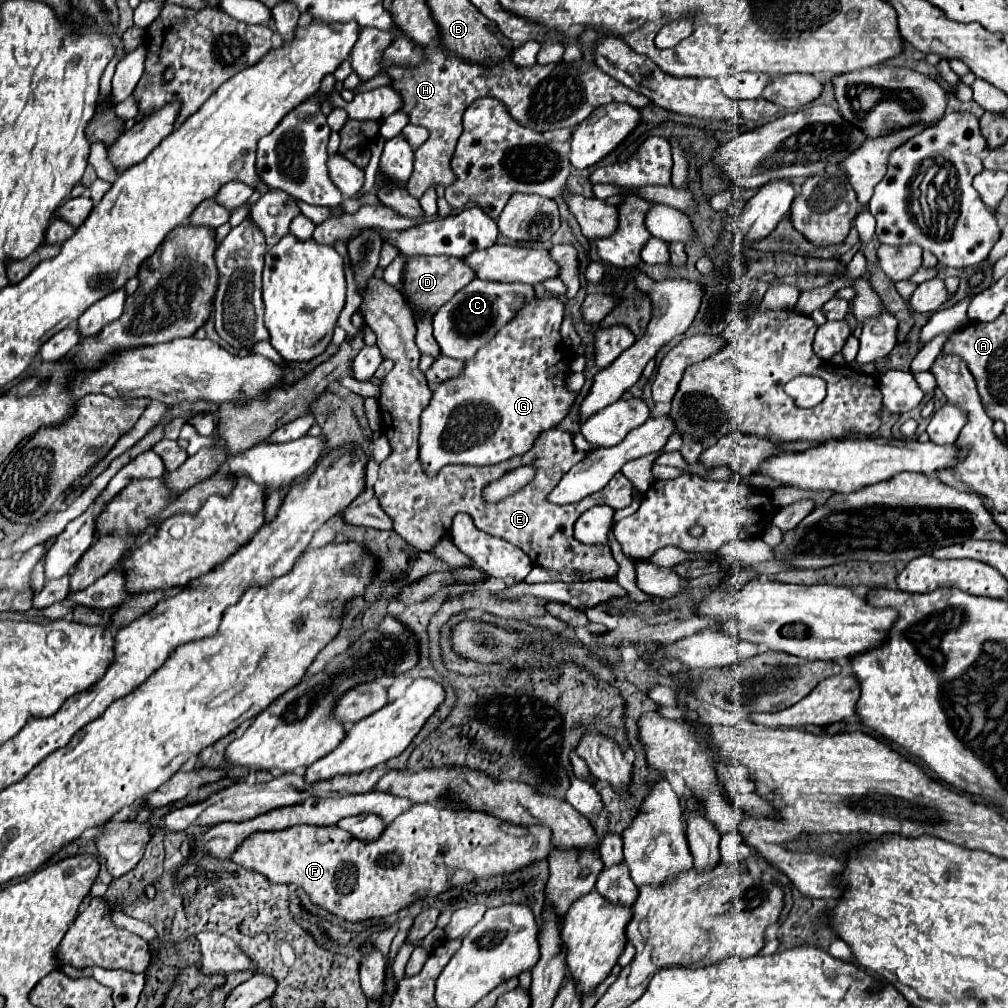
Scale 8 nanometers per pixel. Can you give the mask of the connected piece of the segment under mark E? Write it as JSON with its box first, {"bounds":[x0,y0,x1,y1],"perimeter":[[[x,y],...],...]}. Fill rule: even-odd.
{"bounds":[360,279,634,579],"perimeter":[[[374,279],[374,285],[370,285],[370,293],[366,293],[364,303],[360,305],[360,311],[364,313],[366,325],[378,337],[378,347],[382,351],[382,357],[394,361],[392,371],[384,377],[380,385],[380,397],[378,397],[380,411],[382,411],[382,431],[388,437],[392,453],[380,463],[378,481],[374,485],[380,505],[394,521],[394,531],[416,549],[430,551],[434,543],[440,541],[442,535],[446,535],[446,531],[450,529],[450,521],[454,513],[464,511],[472,517],[478,529],[520,547],[522,551],[528,553],[528,557],[536,565],[542,565],[556,573],[570,573],[576,569],[576,571],[588,573],[584,579],[616,577],[618,563],[614,561],[610,547],[584,545],[576,541],[572,535],[572,527],[574,527],[574,521],[580,517],[580,513],[584,513],[592,505],[604,503],[614,509],[628,507],[632,503],[632,491],[634,491],[632,483],[622,473],[616,473],[602,491],[592,493],[590,497],[584,497],[574,505],[550,505],[546,501],[548,493],[559,483],[562,475],[582,461],[586,454],[585,451],[574,449],[572,433],[566,433],[560,429],[542,431],[530,451],[522,455],[514,455],[502,463],[486,465],[486,467],[446,465],[446,469],[440,469],[438,477],[434,479],[426,477],[422,473],[422,467],[418,465],[418,433],[420,433],[420,413],[430,403],[432,391],[428,387],[426,377],[418,369],[420,349],[414,343],[416,325],[412,319],[412,311],[406,299],[398,293],[398,289],[386,285],[382,279]],[[526,461],[534,461],[534,465],[538,465],[538,473],[534,481],[526,485],[522,493],[516,493],[514,497],[508,497],[498,505],[486,505],[480,497],[482,485],[494,477],[500,477],[502,471],[514,469],[514,465],[526,465]]]}

